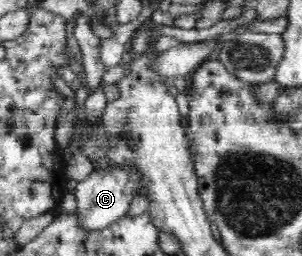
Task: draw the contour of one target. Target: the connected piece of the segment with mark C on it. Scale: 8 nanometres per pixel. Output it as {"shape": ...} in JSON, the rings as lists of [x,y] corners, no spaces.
{"shape":[[[103,164],[101,168],[94,169],[83,181],[78,182],[73,190],[80,227],[88,233],[99,233],[101,229],[117,223],[128,213],[129,205],[133,201],[133,189],[139,180],[138,173],[134,173],[130,167],[113,169]]]}

